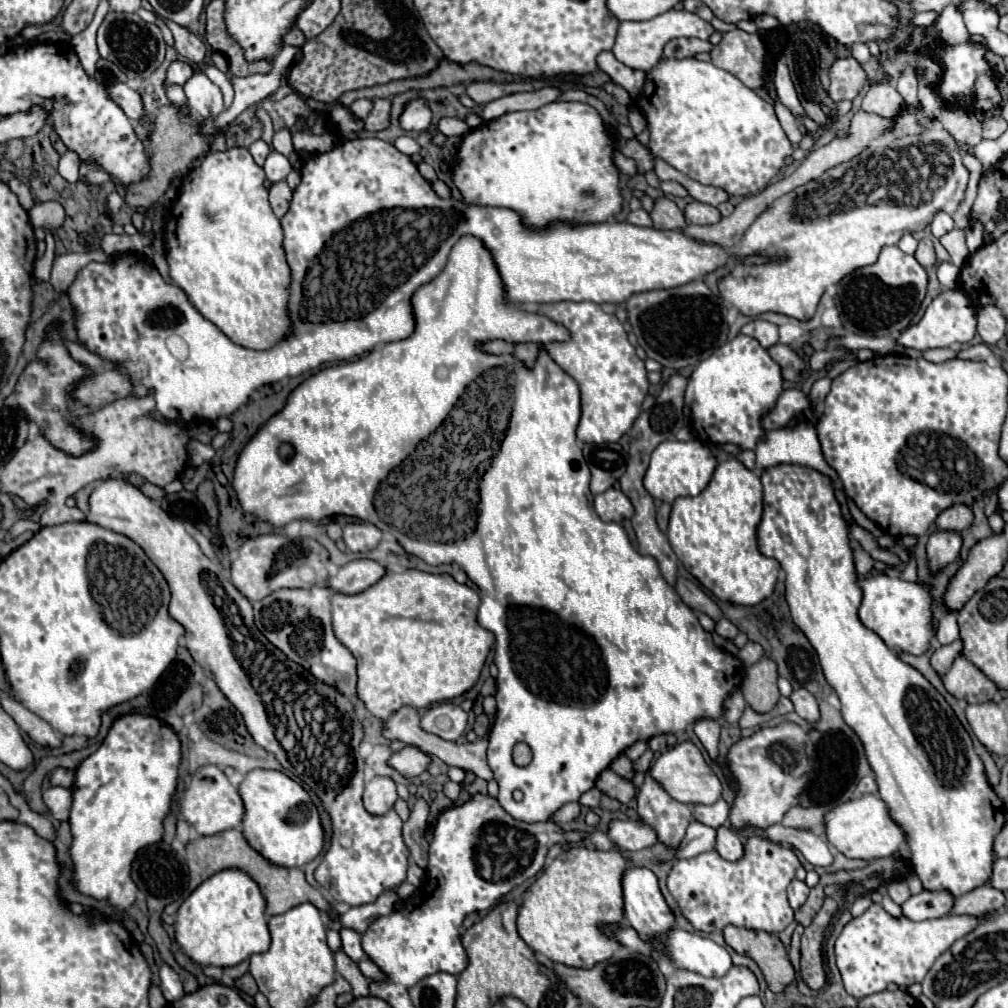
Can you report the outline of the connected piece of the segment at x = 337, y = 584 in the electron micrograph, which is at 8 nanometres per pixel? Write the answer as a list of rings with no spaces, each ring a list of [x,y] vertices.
[[[353,560],[341,566],[341,570],[335,576],[327,578],[325,586],[329,586],[329,590],[333,592],[353,596],[373,586],[383,574],[385,574],[383,566],[379,566],[373,560]]]

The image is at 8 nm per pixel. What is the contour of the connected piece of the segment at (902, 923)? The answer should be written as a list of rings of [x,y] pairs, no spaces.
[[[873,904],[865,914],[853,918],[835,942],[837,966],[843,976],[845,990],[855,998],[871,996],[885,990],[891,982],[897,986],[911,986],[923,982],[925,974],[931,970],[933,962],[949,950],[957,938],[965,938],[969,930],[979,926],[981,918],[969,916],[945,916],[937,920],[913,922],[909,918],[893,918],[879,904]]]

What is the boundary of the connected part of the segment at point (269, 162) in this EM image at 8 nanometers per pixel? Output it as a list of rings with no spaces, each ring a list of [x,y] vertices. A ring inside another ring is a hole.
[[[271,152],[265,160],[263,170],[265,170],[269,182],[279,182],[279,180],[287,178],[287,174],[291,172],[291,164],[289,164],[287,156],[283,156],[279,152]]]

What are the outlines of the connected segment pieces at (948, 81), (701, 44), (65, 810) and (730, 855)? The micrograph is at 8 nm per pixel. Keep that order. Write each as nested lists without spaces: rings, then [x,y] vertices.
[[[967,42],[959,46],[945,46],[937,50],[935,56],[943,64],[943,78],[935,90],[945,102],[963,102],[965,96],[973,96],[975,76],[991,72],[983,58],[983,50]]]
[[[675,38],[665,46],[665,58],[691,58],[699,52],[709,52],[713,46],[699,38]]]
[[[51,786],[49,790],[43,792],[43,800],[45,800],[47,808],[51,810],[53,818],[57,818],[59,822],[67,822],[67,820],[69,820],[71,790],[67,790],[67,788],[59,788],[59,786]]]
[[[721,826],[721,828],[717,828],[717,852],[725,860],[737,862],[737,860],[743,858],[745,846],[743,846],[743,840],[731,828]]]

